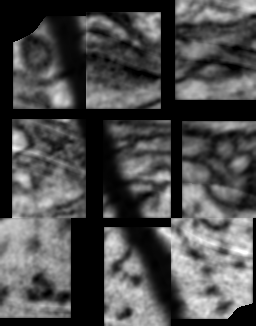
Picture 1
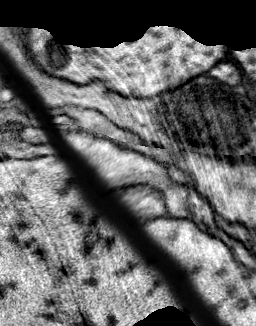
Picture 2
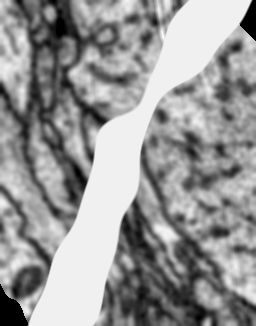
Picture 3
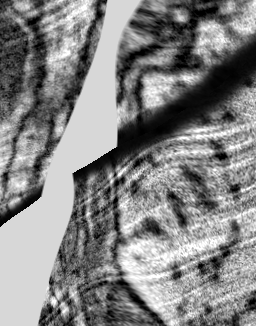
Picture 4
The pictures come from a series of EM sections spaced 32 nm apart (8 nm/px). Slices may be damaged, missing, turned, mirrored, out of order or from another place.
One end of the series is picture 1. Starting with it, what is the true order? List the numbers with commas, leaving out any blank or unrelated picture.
1, 3, 4, 2

